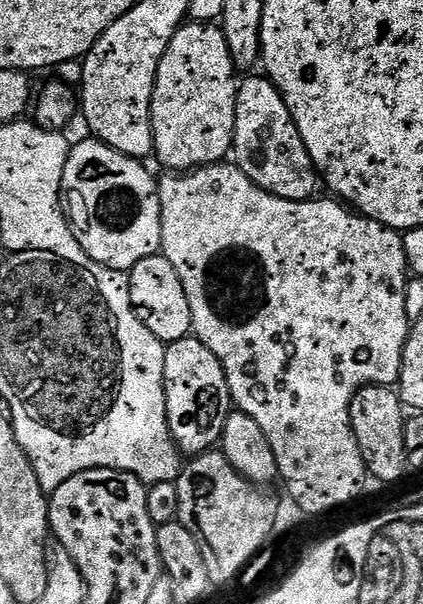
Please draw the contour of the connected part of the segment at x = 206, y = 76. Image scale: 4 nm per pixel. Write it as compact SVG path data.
M188 22L176 31L165 57L161 57L153 101L151 102L151 124L155 138L154 158L159 158L171 173L186 173L209 163L222 163L231 151L235 139L235 87L237 91L237 68L231 60L229 45L222 30L210 23Z

